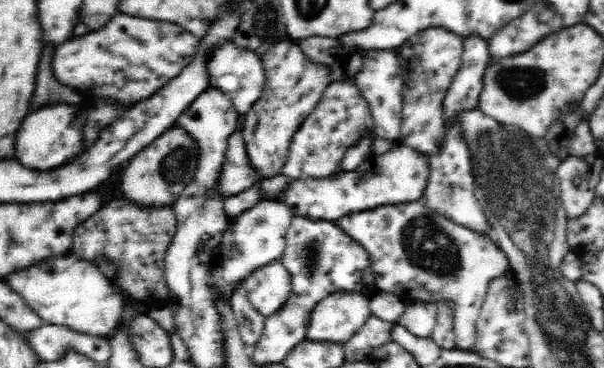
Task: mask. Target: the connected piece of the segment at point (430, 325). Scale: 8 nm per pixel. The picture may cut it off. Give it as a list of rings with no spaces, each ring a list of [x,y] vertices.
[[[408,300],[398,326],[417,338],[427,338],[433,334],[437,320],[437,305],[420,300]]]

